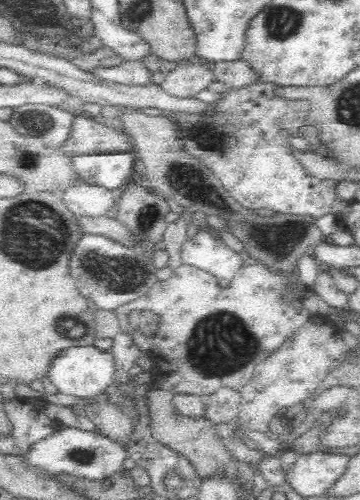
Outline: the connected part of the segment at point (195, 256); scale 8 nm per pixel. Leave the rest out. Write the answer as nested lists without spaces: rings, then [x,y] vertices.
[[[208,225],[198,226],[198,231],[180,244],[181,261],[210,272],[221,285],[227,285],[243,264],[240,253],[222,241],[222,237]]]

